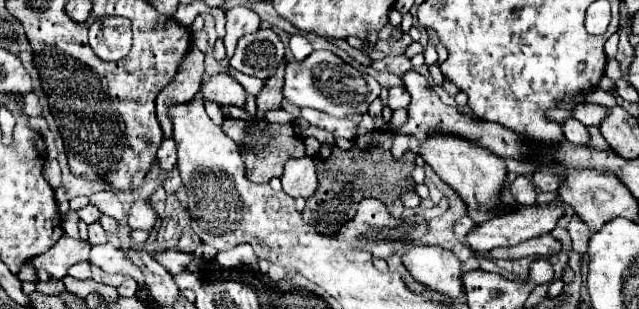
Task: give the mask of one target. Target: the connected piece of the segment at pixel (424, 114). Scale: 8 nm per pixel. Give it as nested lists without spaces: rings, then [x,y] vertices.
[[[408,71],[402,77],[402,81],[404,81],[406,91],[412,95],[412,101],[408,105],[408,123],[402,129],[398,129],[398,133],[414,135],[420,143],[430,137],[436,137],[436,135],[454,135],[476,147],[488,149],[490,153],[494,153],[502,159],[506,159],[506,157],[518,159],[518,149],[522,149],[522,145],[518,145],[518,137],[514,137],[514,133],[510,133],[510,129],[502,129],[500,125],[490,125],[486,121],[476,121],[468,115],[462,115],[456,107],[444,105],[440,101],[440,97],[430,89],[430,83],[426,81],[426,77],[422,77],[416,71]]]

